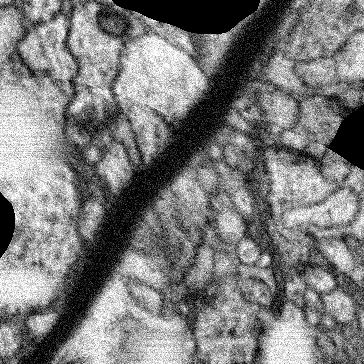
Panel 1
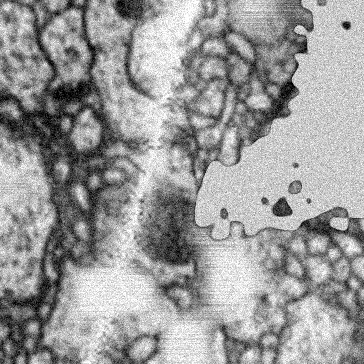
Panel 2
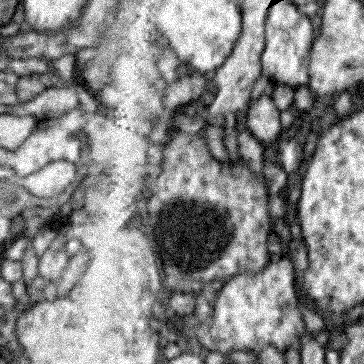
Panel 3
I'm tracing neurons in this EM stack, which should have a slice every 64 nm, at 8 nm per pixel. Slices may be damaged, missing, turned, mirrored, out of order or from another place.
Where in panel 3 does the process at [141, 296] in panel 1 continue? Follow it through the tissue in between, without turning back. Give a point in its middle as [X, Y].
[184, 304]

